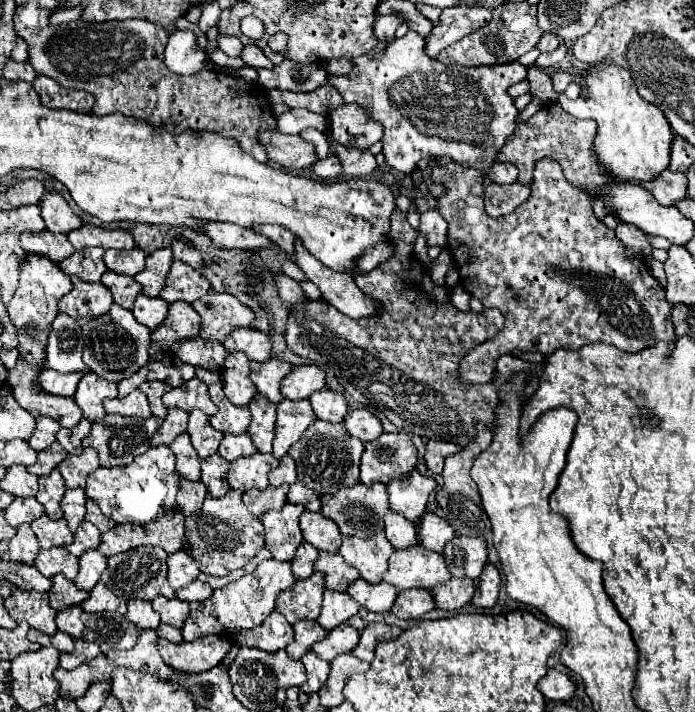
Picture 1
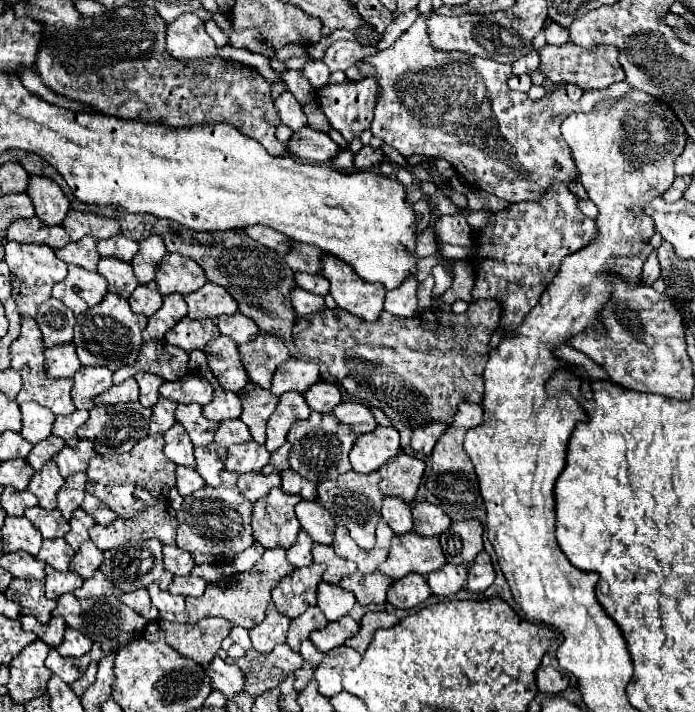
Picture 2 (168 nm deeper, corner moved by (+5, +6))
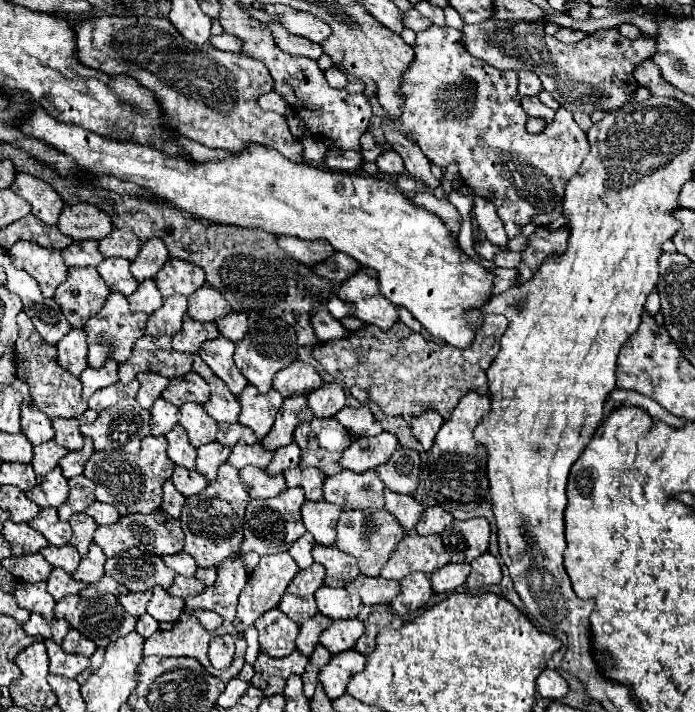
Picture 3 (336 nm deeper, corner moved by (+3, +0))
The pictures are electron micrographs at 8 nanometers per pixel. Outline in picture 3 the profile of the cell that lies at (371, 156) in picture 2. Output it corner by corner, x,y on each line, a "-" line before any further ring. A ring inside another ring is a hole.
385,151
385,153
381,153
381,155
377,157
375,165
379,167
381,173
389,173
389,175
391,175
391,173
395,173
395,175
405,173
403,159
401,159
401,155
399,155
397,151

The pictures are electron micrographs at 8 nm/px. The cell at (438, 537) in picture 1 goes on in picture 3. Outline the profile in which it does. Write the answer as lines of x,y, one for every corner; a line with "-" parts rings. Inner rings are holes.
429,507
423,511
415,529
419,535
439,535
449,523
453,523
451,513
441,507

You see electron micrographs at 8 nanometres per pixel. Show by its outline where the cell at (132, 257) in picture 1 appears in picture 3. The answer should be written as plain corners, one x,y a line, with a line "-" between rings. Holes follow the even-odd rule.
113,229
111,235
107,235
107,239
99,241
99,251
103,253
103,257
123,257
133,261
139,253
139,239
135,239
133,231
125,229

